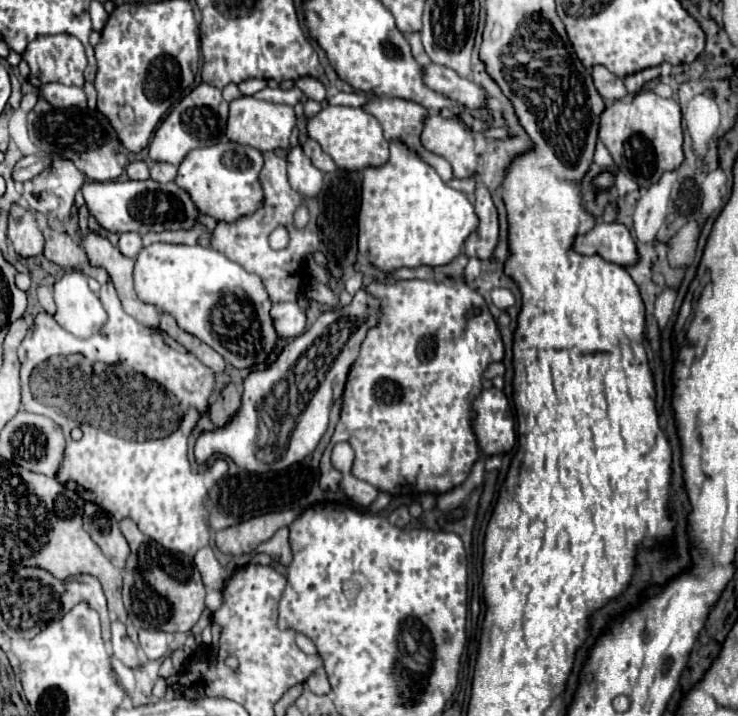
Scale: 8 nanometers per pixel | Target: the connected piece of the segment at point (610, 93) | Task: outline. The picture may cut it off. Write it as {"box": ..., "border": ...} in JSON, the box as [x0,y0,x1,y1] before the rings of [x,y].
{"box":[593,65,627,101],"border":[[[601,65],[593,67],[593,81],[595,81],[595,87],[597,87],[597,91],[603,99],[617,101],[617,99],[623,99],[627,95],[627,89],[625,89],[623,81]]]}

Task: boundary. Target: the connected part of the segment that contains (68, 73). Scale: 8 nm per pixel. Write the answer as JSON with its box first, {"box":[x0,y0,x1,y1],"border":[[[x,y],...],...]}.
{"box":[21,35,87,87],"border":[[[43,35],[29,43],[29,47],[21,55],[29,67],[31,75],[39,75],[41,83],[57,83],[63,81],[63,85],[77,85],[81,87],[85,83],[83,71],[87,67],[87,57],[81,41],[73,35]]]}

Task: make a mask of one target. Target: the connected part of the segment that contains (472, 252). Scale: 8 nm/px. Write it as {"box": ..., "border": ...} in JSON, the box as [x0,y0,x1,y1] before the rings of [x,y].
{"box":[465,179,499,259],"border":[[[479,179],[475,185],[475,211],[479,225],[477,231],[473,231],[469,239],[465,239],[465,255],[477,259],[489,259],[499,239],[499,221],[491,195]]]}

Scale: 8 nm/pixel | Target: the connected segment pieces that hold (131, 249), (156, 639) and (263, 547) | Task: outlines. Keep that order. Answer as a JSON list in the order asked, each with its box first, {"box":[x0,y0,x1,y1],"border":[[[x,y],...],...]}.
[{"box":[117,233,143,259],"border":[[[121,233],[119,243],[117,243],[117,249],[119,249],[125,257],[135,259],[141,247],[143,247],[143,245],[141,245],[141,235],[139,235],[139,233]]]},{"box":[139,629,167,659],"border":[[[139,629],[139,645],[149,659],[161,659],[167,653],[167,635],[163,631]]]},{"box":[257,527,291,567],"border":[[[287,527],[279,529],[279,531],[269,539],[269,541],[261,543],[261,545],[257,547],[257,551],[267,553],[271,559],[275,559],[275,561],[279,561],[281,565],[287,567],[287,565],[291,563],[291,547],[289,547],[287,535],[289,535]]]}]

